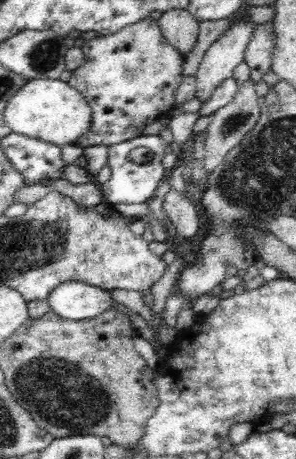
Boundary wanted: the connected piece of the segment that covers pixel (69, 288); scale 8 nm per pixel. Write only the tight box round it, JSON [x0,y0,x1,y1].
[47,281,114,320]

